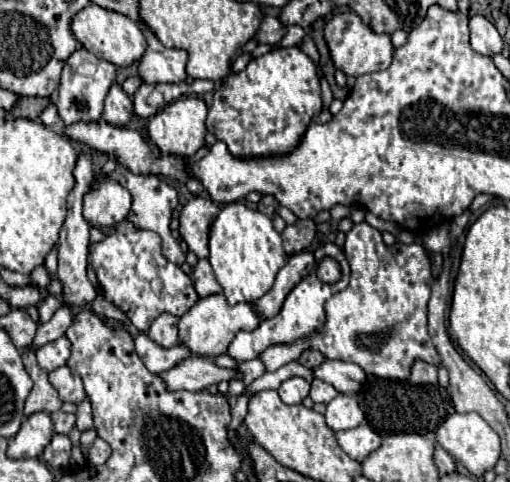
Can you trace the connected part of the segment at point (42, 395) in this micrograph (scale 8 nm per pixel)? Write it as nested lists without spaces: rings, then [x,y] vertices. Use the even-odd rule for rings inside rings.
[[[27,349],[23,353],[23,363],[25,363],[25,369],[27,369],[29,377],[33,379],[33,389],[31,389],[31,393],[25,401],[25,417],[29,417],[37,411],[45,411],[45,413],[59,411],[63,401],[59,399],[55,387],[49,383],[47,371],[37,365],[33,349]]]

